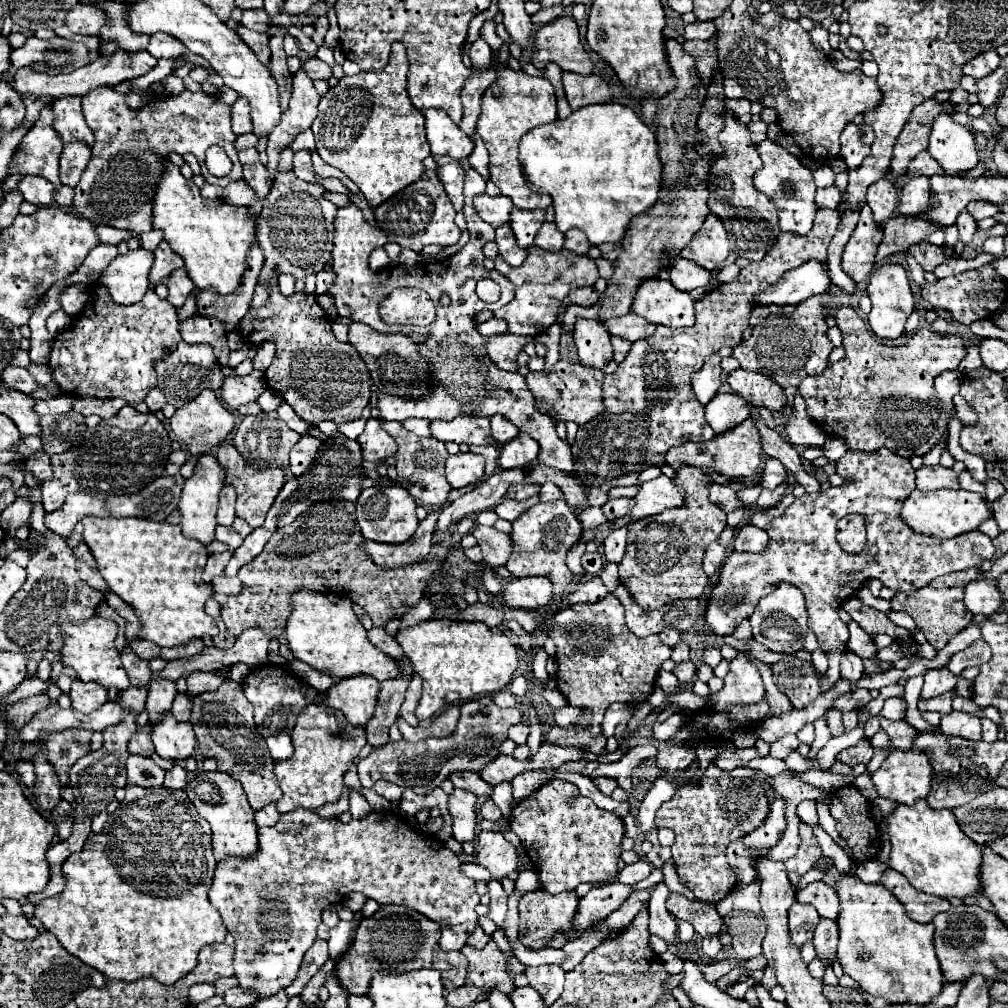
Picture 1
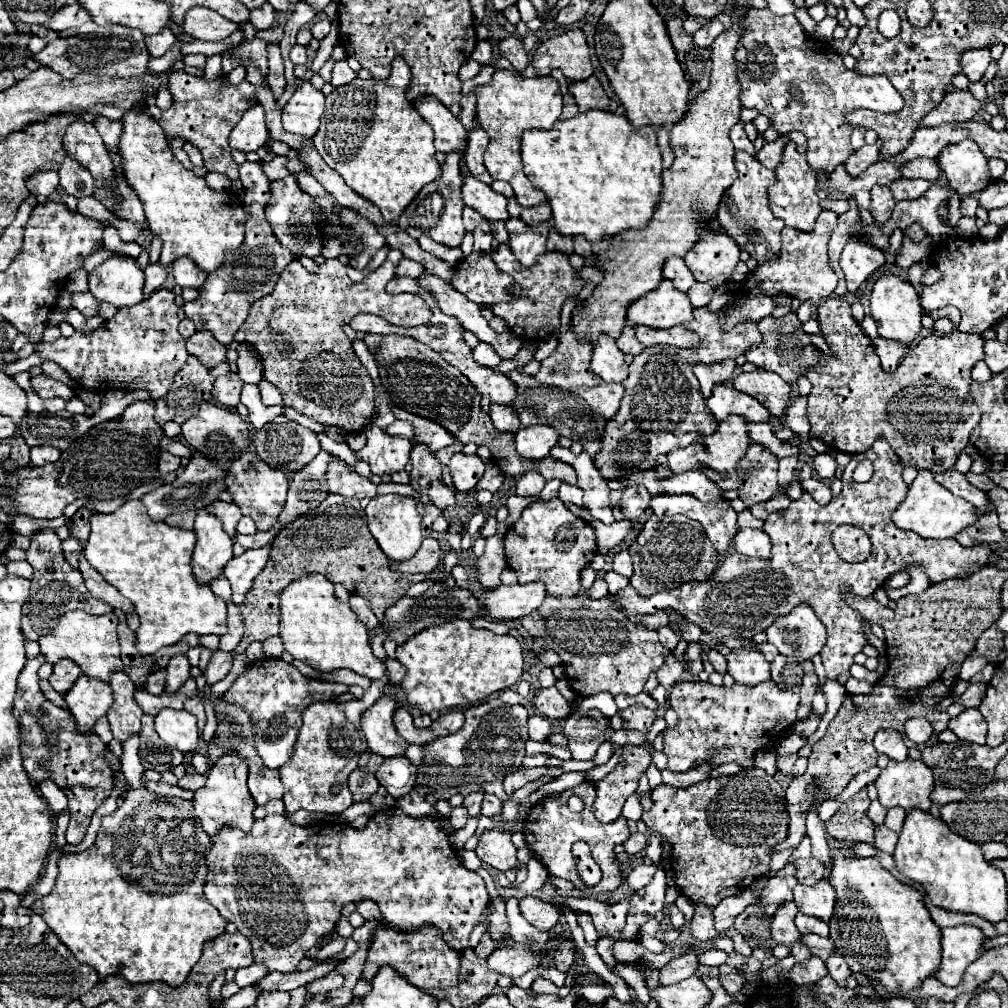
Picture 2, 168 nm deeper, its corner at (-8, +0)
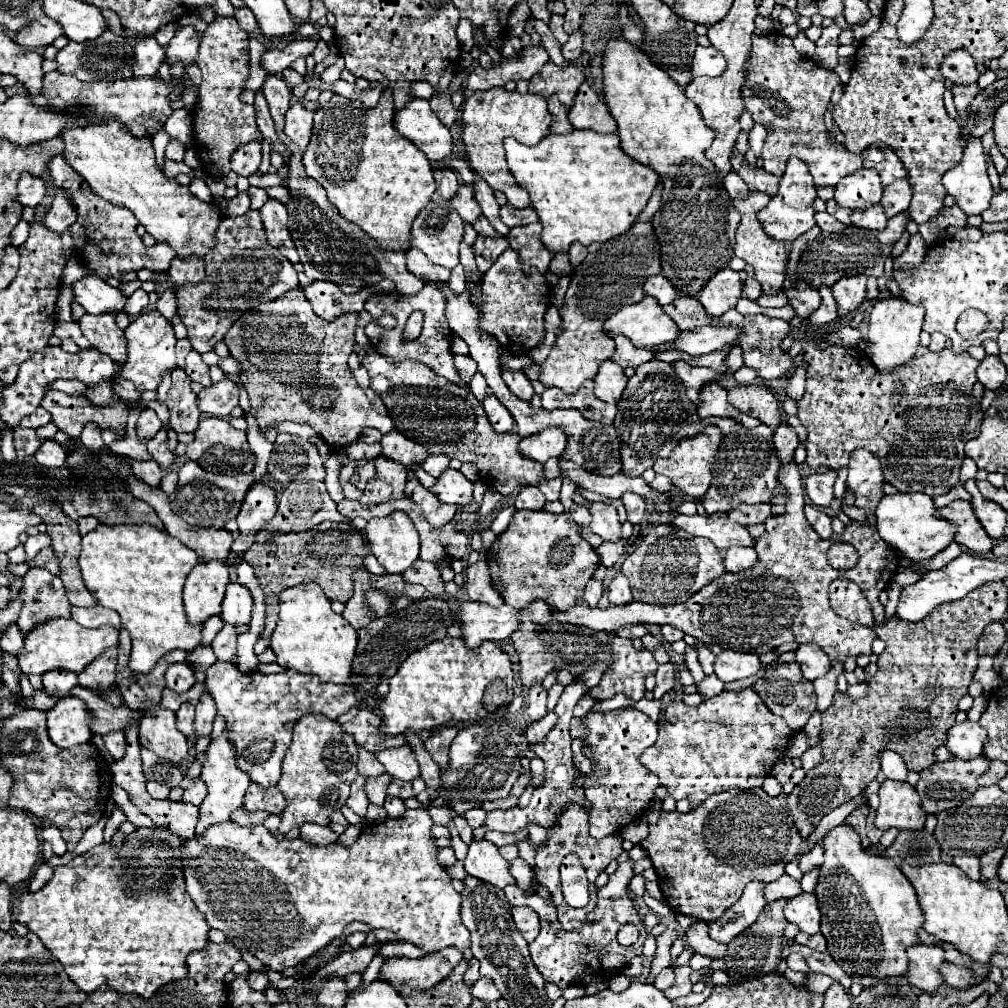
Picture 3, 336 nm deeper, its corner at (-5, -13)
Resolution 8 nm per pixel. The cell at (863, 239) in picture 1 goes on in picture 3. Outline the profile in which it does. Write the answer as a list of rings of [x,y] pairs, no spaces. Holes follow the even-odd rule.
[[[859,274],[859,276],[849,276],[849,278],[841,278],[831,290],[833,290],[833,298],[837,302],[837,314],[839,316],[847,316],[849,312],[853,312],[865,298],[865,284],[867,284],[867,276]]]

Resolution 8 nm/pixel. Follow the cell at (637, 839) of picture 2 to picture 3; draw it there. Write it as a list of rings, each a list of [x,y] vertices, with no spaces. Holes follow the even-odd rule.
[[[625,860],[623,864],[619,864],[619,868],[615,870],[615,874],[609,876],[607,886],[599,888],[597,892],[597,906],[589,912],[589,920],[585,922],[585,926],[581,926],[581,930],[563,930],[557,914],[555,914],[555,906],[543,898],[539,898],[537,894],[527,894],[523,890],[519,890],[515,884],[504,888],[504,892],[509,904],[523,904],[523,906],[531,906],[539,918],[541,918],[541,932],[539,936],[529,944],[531,950],[531,958],[537,966],[537,970],[541,972],[541,976],[545,978],[545,982],[553,982],[559,988],[567,988],[567,986],[587,986],[591,982],[599,982],[599,980],[609,980],[611,976],[619,974],[625,966],[629,966],[633,956],[639,956],[643,952],[643,942],[649,936],[647,926],[643,924],[643,918],[637,912],[637,906],[633,902],[633,898],[629,898],[629,890],[627,884],[633,876],[633,860]],[[621,924],[637,924],[641,930],[639,942],[633,946],[619,946],[617,942],[617,930]]]

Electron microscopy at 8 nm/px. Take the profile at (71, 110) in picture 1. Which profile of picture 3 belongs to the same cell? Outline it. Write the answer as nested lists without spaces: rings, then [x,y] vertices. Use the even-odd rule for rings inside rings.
[[[61,154],[53,156],[49,162],[49,176],[55,188],[63,188],[69,190],[71,200],[73,200],[73,208],[77,210],[77,220],[75,224],[69,228],[71,236],[75,238],[75,254],[79,256],[81,264],[89,270],[89,274],[101,276],[101,280],[107,278],[121,278],[127,272],[137,272],[141,268],[153,270],[153,272],[165,272],[169,270],[171,260],[177,256],[173,254],[171,246],[165,244],[155,244],[151,248],[147,248],[141,240],[141,236],[135,232],[135,218],[127,208],[121,206],[113,206],[109,202],[105,202],[103,198],[97,198],[89,186],[85,186],[85,180],[65,162],[65,158]]]

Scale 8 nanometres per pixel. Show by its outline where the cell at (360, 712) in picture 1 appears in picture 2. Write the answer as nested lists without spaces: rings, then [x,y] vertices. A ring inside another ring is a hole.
[[[382,695],[370,709],[362,713],[360,719],[360,727],[366,735],[368,749],[382,757],[404,755],[408,747],[408,741],[404,741],[404,737],[400,737],[392,725],[394,709],[394,699],[390,695]]]

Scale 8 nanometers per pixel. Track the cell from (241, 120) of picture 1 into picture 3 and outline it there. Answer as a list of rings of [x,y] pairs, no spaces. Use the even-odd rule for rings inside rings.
[[[251,142],[241,146],[233,156],[231,156],[231,168],[239,176],[251,176],[257,172],[261,164],[261,142]]]

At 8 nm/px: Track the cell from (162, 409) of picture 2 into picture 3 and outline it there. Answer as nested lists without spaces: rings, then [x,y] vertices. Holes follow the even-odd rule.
[[[163,428],[161,432],[157,432],[155,438],[149,440],[147,448],[149,448],[151,458],[153,458],[163,470],[171,468],[171,464],[173,464],[173,454],[167,450],[167,432],[165,432],[165,428]]]

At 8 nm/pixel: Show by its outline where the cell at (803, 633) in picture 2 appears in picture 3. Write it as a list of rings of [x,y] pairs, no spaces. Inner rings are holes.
[[[801,644],[795,654],[797,654],[797,662],[801,664],[803,676],[805,676],[809,682],[813,682],[813,680],[817,680],[817,678],[823,678],[823,676],[831,670],[829,656],[827,656],[819,646]]]

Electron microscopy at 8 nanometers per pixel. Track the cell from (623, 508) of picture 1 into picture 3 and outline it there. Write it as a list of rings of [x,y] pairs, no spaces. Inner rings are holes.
[[[625,492],[625,496],[621,498],[625,508],[627,508],[627,518],[633,522],[633,524],[639,524],[645,510],[647,510],[647,504],[645,500],[639,496],[639,494],[633,494],[633,492]]]

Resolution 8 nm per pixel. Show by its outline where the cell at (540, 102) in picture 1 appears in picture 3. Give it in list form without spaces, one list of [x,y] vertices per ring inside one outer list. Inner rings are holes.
[[[505,88],[473,92],[463,102],[463,118],[461,120],[463,120],[461,144],[467,154],[471,170],[475,174],[481,174],[481,178],[493,190],[501,190],[507,196],[509,204],[513,204],[515,208],[527,208],[531,204],[529,194],[517,186],[513,174],[507,170],[507,160],[503,156],[503,140],[513,136],[521,144],[537,144],[541,138],[545,138],[549,134],[549,124],[551,124],[547,100],[537,94],[507,92]]]

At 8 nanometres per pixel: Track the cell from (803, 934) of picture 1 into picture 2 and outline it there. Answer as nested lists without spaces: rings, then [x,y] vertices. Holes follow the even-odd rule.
[[[798,913],[796,915],[796,927],[800,933],[816,933],[816,935],[822,935],[822,937],[828,937],[828,923],[824,921],[818,921],[816,917],[806,917],[804,913]]]

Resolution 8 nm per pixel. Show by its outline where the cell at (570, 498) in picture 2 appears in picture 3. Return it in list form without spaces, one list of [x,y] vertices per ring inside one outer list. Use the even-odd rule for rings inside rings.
[[[573,503],[571,508],[569,508],[569,514],[571,514],[573,522],[577,522],[577,524],[581,524],[581,526],[587,526],[589,520],[591,520],[591,514],[587,512],[587,508],[576,503]]]

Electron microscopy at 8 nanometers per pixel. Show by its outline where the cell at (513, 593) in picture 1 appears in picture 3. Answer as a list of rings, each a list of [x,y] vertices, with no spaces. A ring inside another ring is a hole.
[[[463,602],[457,612],[457,622],[461,622],[463,642],[477,648],[485,640],[501,642],[509,638],[517,630],[519,610],[507,604],[491,608],[479,602]]]

